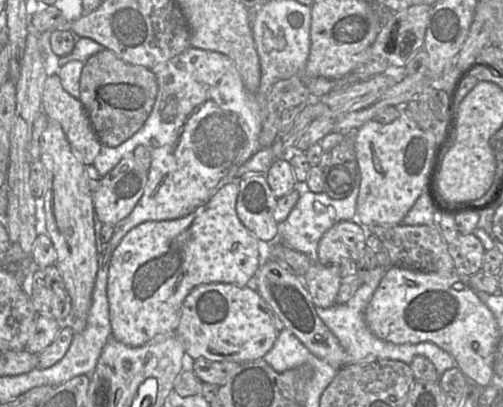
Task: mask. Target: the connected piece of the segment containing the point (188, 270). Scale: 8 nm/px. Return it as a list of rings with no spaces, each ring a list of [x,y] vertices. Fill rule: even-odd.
[[[232,181],[187,216],[143,222],[122,238],[112,253],[107,280],[112,337],[134,348],[145,345],[157,335],[176,334],[184,300],[199,285],[226,283],[254,288],[253,277],[264,259],[264,246],[237,216],[238,191],[238,182]]]

